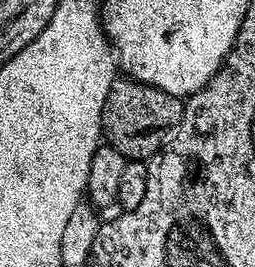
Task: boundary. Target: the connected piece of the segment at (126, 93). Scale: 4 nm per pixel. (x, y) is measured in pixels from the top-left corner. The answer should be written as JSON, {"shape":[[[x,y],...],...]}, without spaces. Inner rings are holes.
{"shape":[[[125,75],[115,80],[102,112],[102,132],[116,151],[132,161],[146,161],[167,144],[180,120],[179,98]]]}

